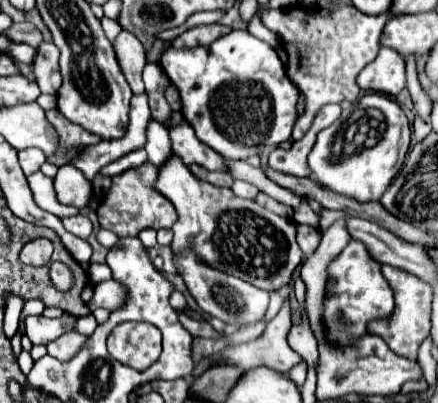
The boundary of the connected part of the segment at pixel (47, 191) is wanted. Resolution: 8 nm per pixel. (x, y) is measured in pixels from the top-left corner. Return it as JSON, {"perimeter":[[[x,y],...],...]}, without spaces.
{"perimeter":[[[35,172],[35,174],[27,176],[27,184],[33,190],[35,204],[39,204],[41,210],[51,212],[51,214],[61,216],[61,218],[63,216],[75,216],[75,214],[79,214],[79,210],[73,208],[73,206],[61,206],[61,204],[57,204],[57,198],[53,194],[53,180],[47,178],[43,172]]]}

